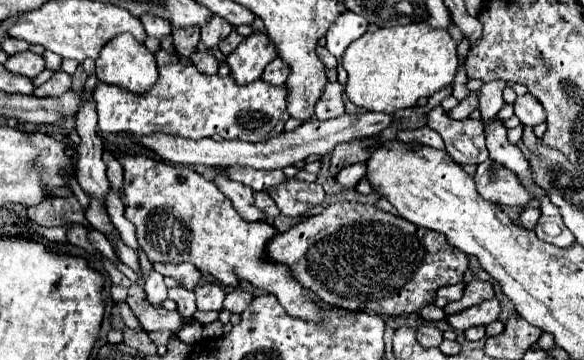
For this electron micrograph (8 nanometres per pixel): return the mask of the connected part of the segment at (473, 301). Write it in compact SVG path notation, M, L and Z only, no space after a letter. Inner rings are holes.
M472 280L466 284L466 290L464 290L464 296L456 302L450 302L444 312L446 316L452 316L452 314L458 314L470 306L476 306L484 300L490 300L494 296L494 288L490 282L484 282L484 280Z

